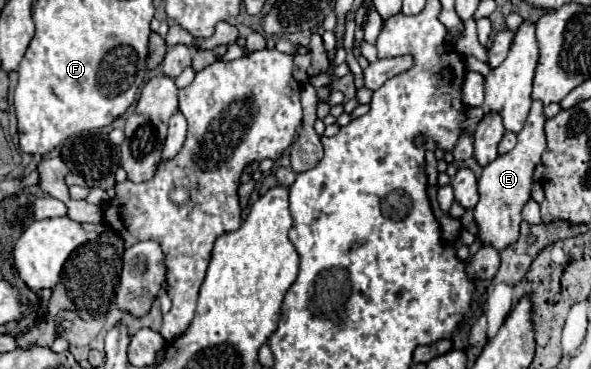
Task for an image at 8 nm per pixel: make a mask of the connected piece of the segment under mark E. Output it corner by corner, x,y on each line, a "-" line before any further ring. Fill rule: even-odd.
533,100
527,122
525,122
523,130
517,134
517,146
511,152
501,154
493,162
489,162
483,168
483,174
479,178
479,196
481,198
475,206
475,222
479,226
481,242
493,244
497,250
503,250
505,246
513,244
513,240
517,240
517,236
519,236
521,208
531,198
529,190
533,184
533,170
541,162
541,154
547,148
543,124
545,124
543,102

